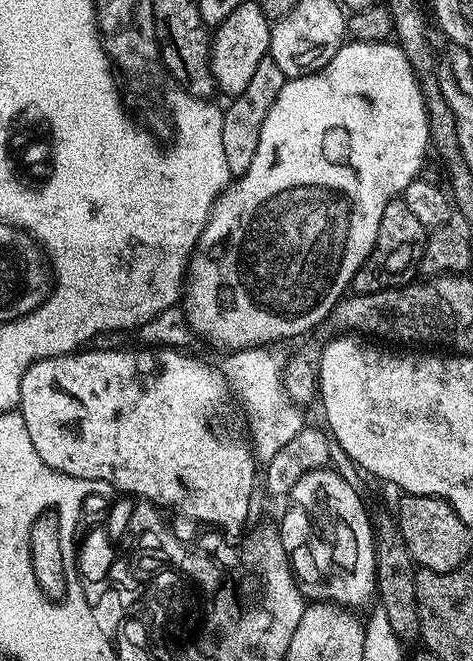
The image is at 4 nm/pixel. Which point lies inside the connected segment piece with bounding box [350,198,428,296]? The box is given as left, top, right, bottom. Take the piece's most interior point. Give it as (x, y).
(395, 256)

